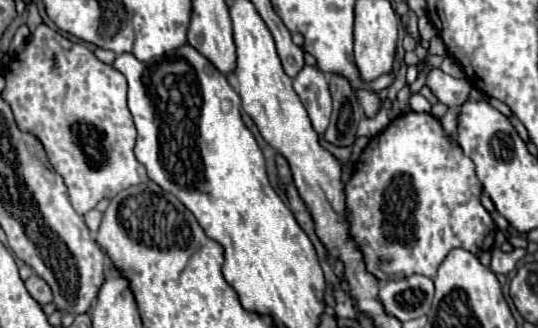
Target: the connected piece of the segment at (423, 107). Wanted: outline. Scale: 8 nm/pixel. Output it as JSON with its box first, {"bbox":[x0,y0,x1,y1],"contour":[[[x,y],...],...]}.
{"bbox":[409,93,432,112],"contour":[[[413,93],[409,97],[409,105],[415,112],[429,112],[432,105],[419,93]]]}

